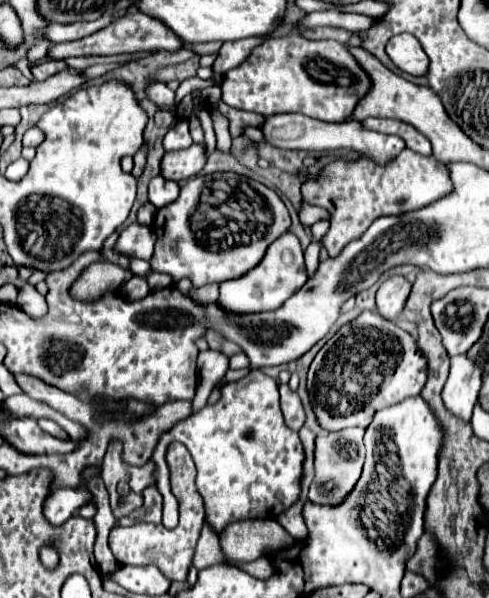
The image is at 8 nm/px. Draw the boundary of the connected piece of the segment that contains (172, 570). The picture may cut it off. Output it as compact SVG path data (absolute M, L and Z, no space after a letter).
M170 444L168 448L168 466L172 472L172 492L180 502L180 524L174 530L166 530L162 524L151 524L138 522L128 528L114 528L110 534L110 550L114 552L116 560L122 564L132 564L132 566L146 566L154 564L158 566L170 580L180 580L184 582L188 578L188 570L192 566L192 554L200 536L200 530L204 526L204 504L202 498L194 486L196 478L196 466L186 450L186 446Z

